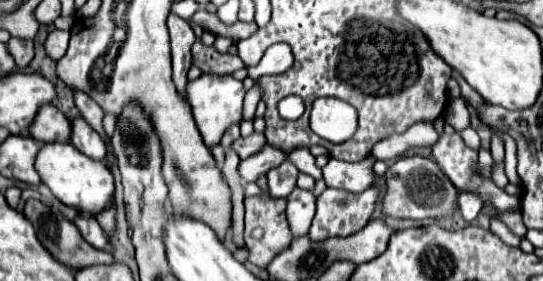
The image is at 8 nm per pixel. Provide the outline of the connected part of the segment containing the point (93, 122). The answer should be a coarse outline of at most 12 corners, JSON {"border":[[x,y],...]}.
{"border":[[74,90],[74,104],[84,120],[100,132],[108,146],[108,166],[112,146],[102,130],[104,110],[84,92]]}

